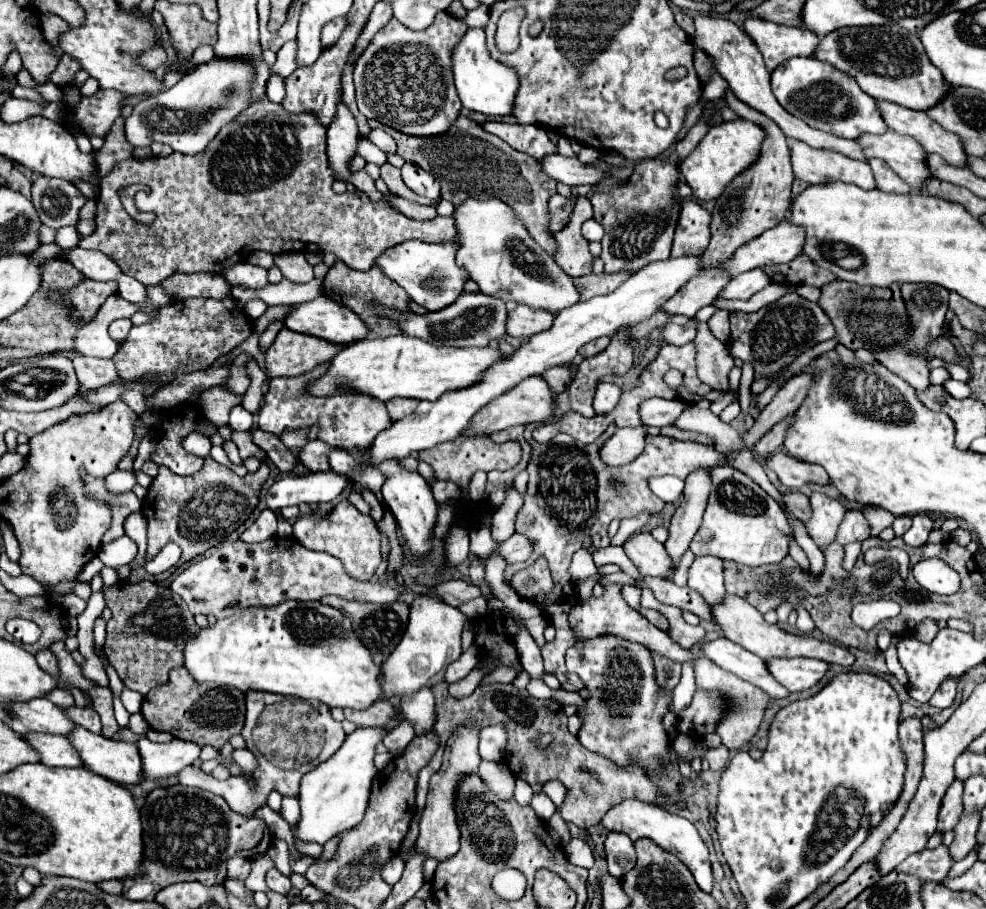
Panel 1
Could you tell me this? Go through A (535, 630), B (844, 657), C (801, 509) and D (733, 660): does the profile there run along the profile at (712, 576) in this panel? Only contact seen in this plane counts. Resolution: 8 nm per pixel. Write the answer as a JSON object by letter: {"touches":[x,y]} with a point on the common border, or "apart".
{"A":"apart","B":{"touches":[720,603]},"C":"apart","D":"apart"}

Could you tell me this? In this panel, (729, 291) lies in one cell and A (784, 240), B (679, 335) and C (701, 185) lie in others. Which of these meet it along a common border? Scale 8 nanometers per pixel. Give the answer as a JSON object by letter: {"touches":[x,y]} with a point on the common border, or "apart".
{"A":{"touches":[745,271]},"B":"apart","C":"apart"}

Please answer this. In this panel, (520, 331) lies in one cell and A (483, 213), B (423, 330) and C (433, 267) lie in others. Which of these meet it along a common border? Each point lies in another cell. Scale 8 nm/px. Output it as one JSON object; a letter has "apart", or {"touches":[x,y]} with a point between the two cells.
{"A":{"touches":[536,309]},"B":{"touches":[505,322]},"C":"apart"}

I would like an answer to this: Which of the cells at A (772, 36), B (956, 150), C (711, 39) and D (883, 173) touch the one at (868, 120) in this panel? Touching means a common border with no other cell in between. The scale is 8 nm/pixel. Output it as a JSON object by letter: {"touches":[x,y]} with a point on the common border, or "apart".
{"A":{"touches":[789,59]},"B":{"touches":[882,115]},"C":{"touches":[803,119]},"D":"apart"}

